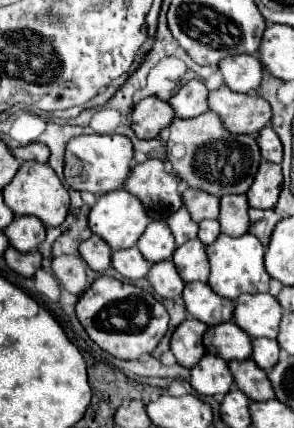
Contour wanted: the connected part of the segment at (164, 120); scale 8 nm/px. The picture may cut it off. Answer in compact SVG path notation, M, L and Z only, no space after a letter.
M151 96L135 104L131 116L131 128L139 138L151 140L157 138L159 132L167 128L173 118L175 118L175 110L171 110L171 104Z

